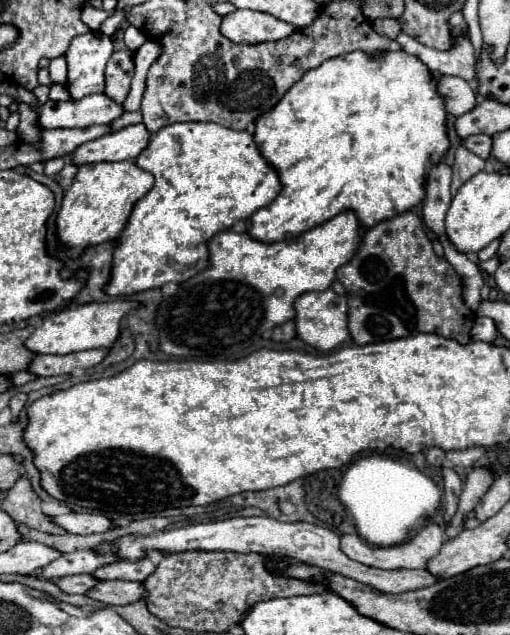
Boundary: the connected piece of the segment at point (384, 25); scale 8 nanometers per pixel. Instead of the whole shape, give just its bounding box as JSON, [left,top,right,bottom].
[371,18,401,40]

